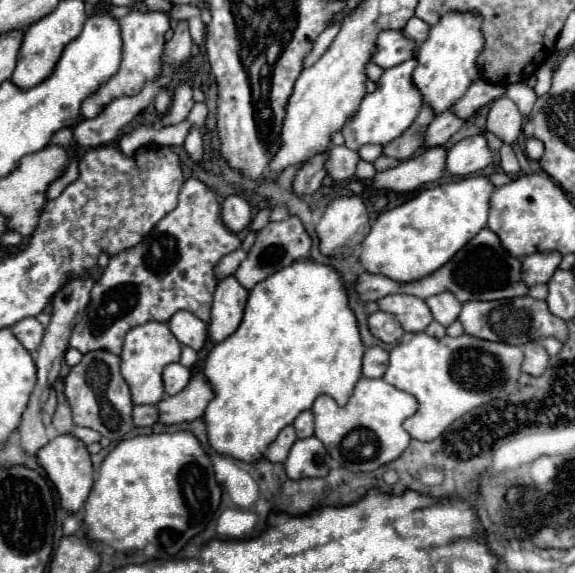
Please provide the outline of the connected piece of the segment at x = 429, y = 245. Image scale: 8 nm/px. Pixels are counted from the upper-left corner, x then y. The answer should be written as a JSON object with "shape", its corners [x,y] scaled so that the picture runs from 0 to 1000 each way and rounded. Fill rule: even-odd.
{"shape":[[[831,305],[737,330],[713,351],[664,368],[630,424],[630,462],[647,476],[664,476],[678,487],[696,487],[699,494],[703,487],[748,480],[845,396],[852,340],[859,330],[863,326],[849,309]]]}

